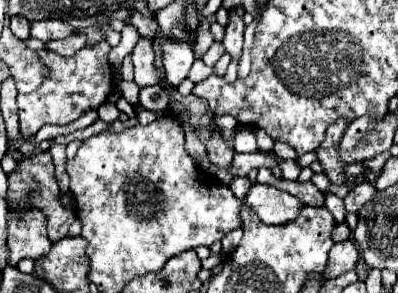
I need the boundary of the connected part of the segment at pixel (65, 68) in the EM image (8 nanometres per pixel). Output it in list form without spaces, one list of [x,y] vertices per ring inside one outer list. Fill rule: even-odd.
[[[95,42],[95,46],[85,46],[77,54],[65,58],[49,50],[41,50],[41,62],[51,70],[43,80],[41,88],[31,94],[19,94],[19,126],[23,136],[33,136],[43,124],[69,124],[77,120],[87,108],[99,108],[107,100],[113,86],[113,72],[109,64],[109,42]]]

